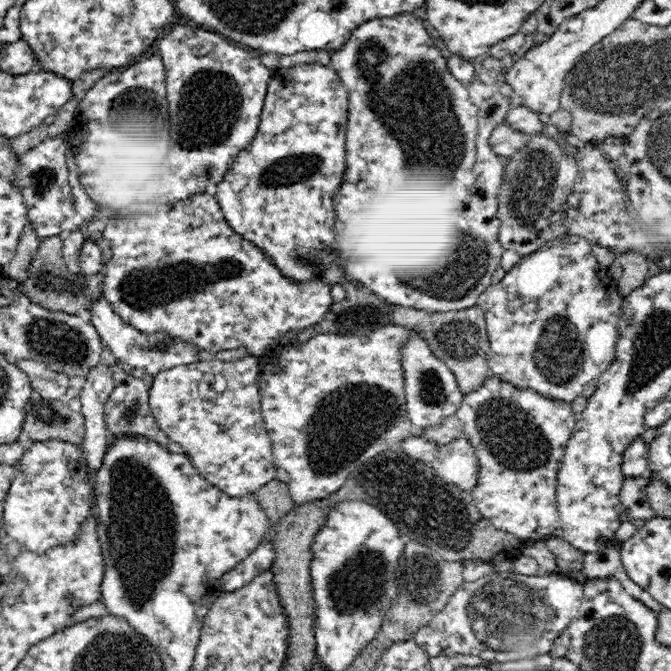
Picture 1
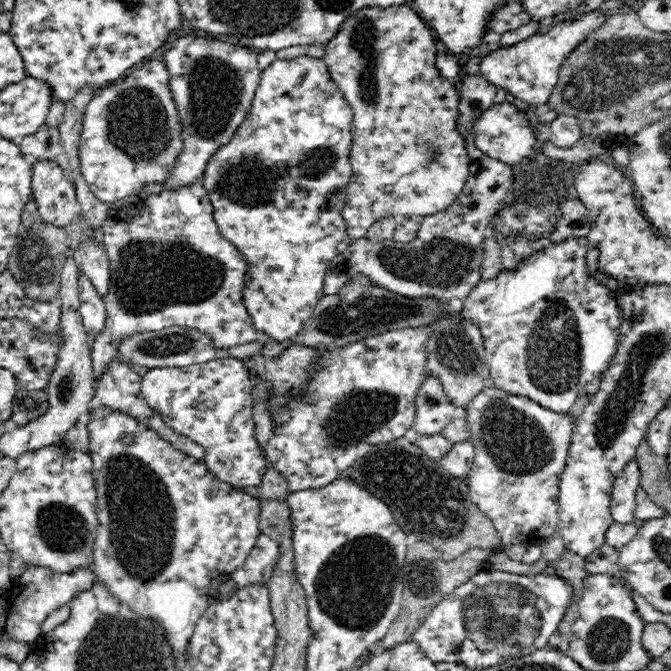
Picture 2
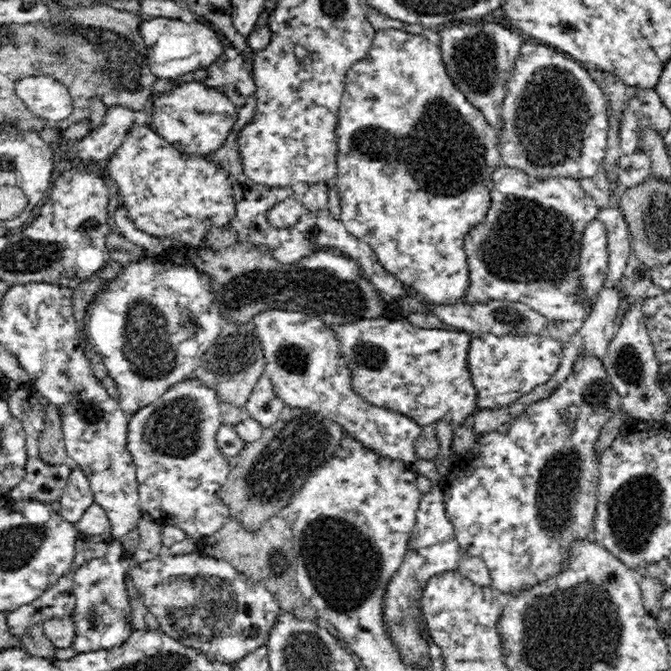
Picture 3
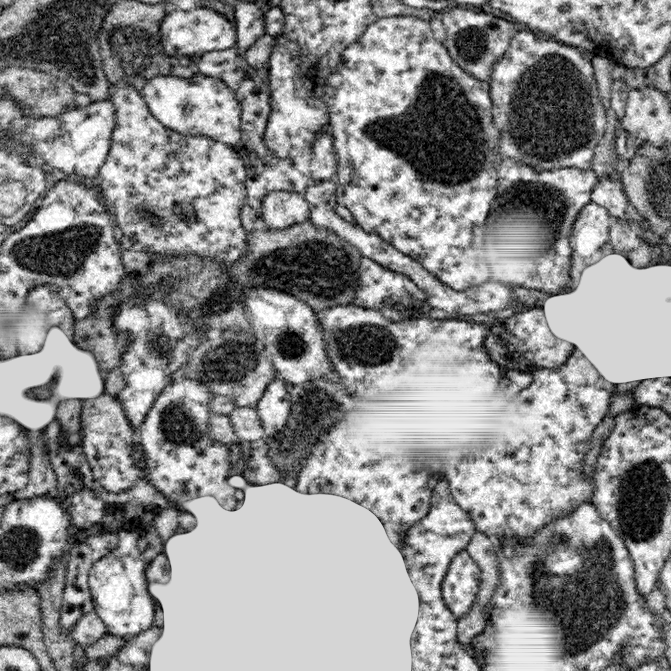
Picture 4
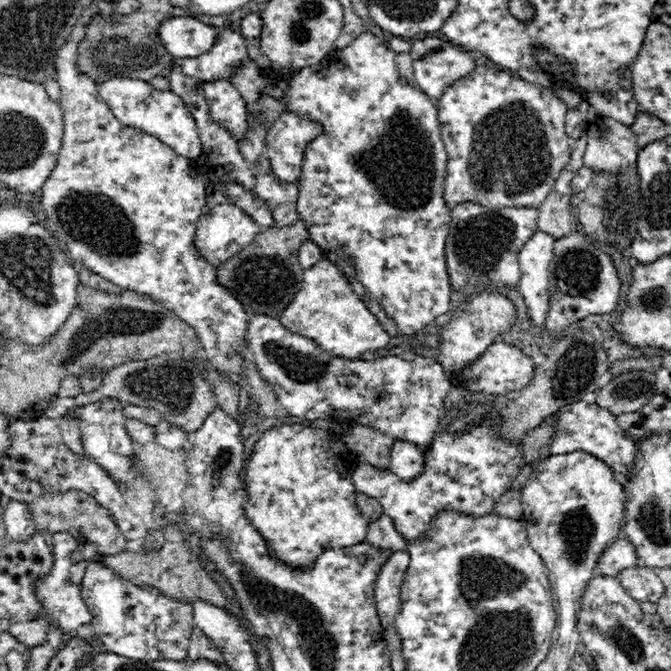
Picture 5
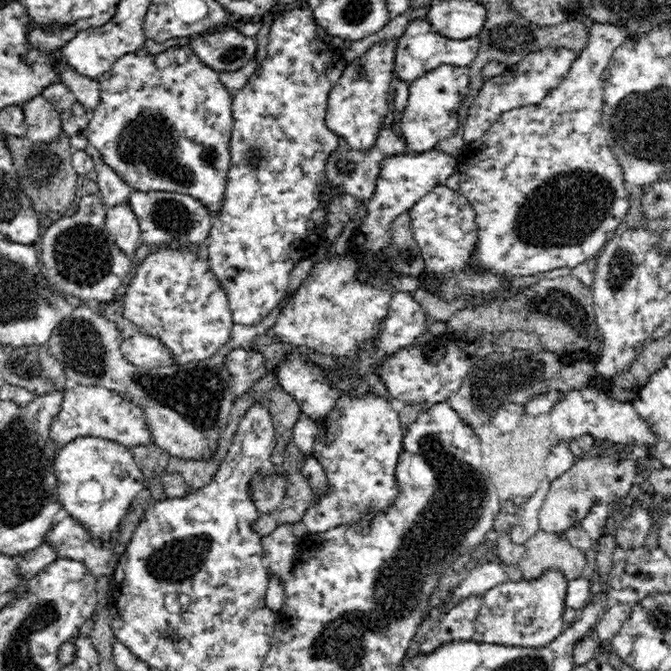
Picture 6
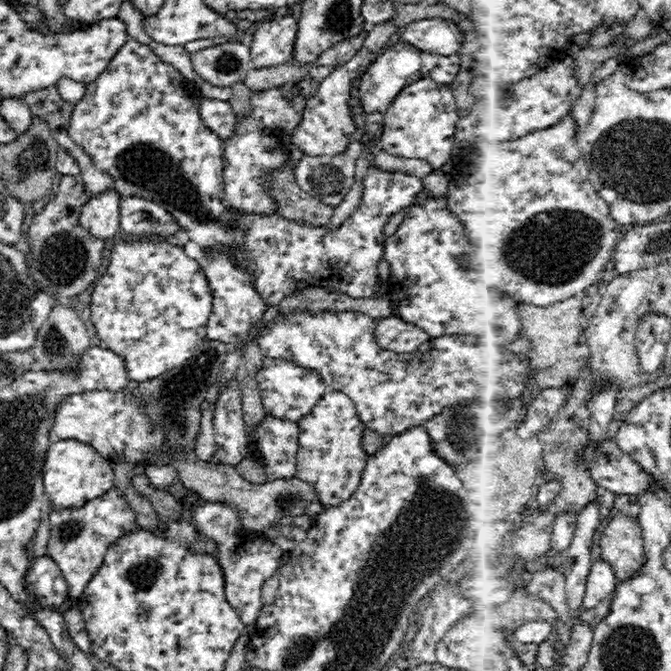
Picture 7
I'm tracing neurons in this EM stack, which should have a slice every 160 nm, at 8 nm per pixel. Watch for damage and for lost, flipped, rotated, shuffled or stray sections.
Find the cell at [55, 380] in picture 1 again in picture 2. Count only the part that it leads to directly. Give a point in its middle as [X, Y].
[29, 354]

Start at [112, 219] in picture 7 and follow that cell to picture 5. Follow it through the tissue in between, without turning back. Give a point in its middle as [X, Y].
[535, 259]

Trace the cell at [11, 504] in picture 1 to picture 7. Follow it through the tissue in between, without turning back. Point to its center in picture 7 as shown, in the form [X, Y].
[72, 473]

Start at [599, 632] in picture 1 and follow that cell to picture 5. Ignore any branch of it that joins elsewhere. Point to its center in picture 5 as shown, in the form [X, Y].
[62, 604]

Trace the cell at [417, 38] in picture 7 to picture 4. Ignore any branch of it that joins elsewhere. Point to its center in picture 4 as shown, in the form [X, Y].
[183, 34]

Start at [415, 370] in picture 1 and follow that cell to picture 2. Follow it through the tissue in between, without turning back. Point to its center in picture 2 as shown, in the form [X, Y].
[433, 411]

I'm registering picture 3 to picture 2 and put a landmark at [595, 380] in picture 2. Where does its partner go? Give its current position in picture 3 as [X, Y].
[100, 365]

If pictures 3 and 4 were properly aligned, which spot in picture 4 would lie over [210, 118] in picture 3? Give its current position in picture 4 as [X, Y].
[209, 111]

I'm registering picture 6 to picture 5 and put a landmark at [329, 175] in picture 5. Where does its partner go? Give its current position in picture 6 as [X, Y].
[333, 160]

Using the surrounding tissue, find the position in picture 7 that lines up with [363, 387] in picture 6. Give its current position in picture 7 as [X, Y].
[340, 403]

